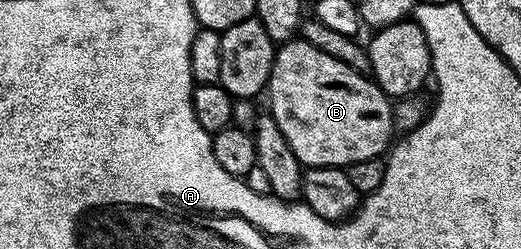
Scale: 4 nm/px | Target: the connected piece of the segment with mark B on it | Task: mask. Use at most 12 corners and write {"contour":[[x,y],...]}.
{"contour":[[302,38],[267,111],[308,168],[383,157],[394,104]]}

